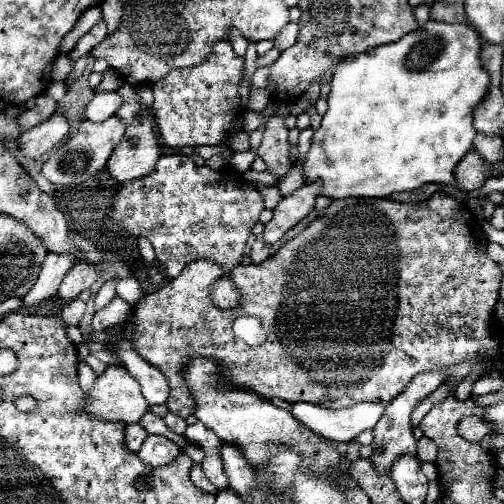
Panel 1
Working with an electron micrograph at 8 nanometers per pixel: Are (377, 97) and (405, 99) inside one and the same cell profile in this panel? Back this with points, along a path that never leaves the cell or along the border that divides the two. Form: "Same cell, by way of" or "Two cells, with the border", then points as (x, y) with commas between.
Same cell, by way of (391, 97)

